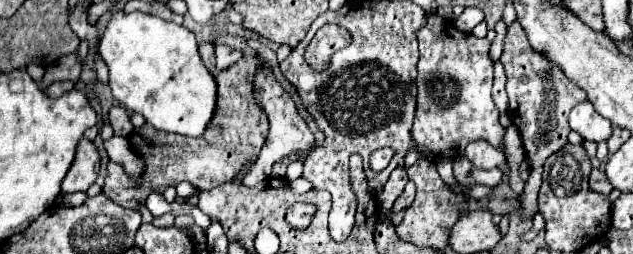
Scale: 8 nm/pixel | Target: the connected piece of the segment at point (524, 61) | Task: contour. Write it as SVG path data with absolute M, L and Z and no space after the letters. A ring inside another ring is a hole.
M518 19L508 25L506 37L504 37L504 53L502 53L502 65L508 77L506 91L510 99L508 115L512 123L518 127L520 137L524 141L524 151L526 159L530 163L530 175L526 179L526 187L518 197L518 213L526 219L532 219L538 213L538 189L540 189L540 179L542 179L542 169L544 163L550 155L558 153L566 143L568 143L568 113L572 111L574 105L586 101L586 93L572 83L562 67L558 67L554 61L550 61L546 55L538 53L532 49L526 31L518 23Z

